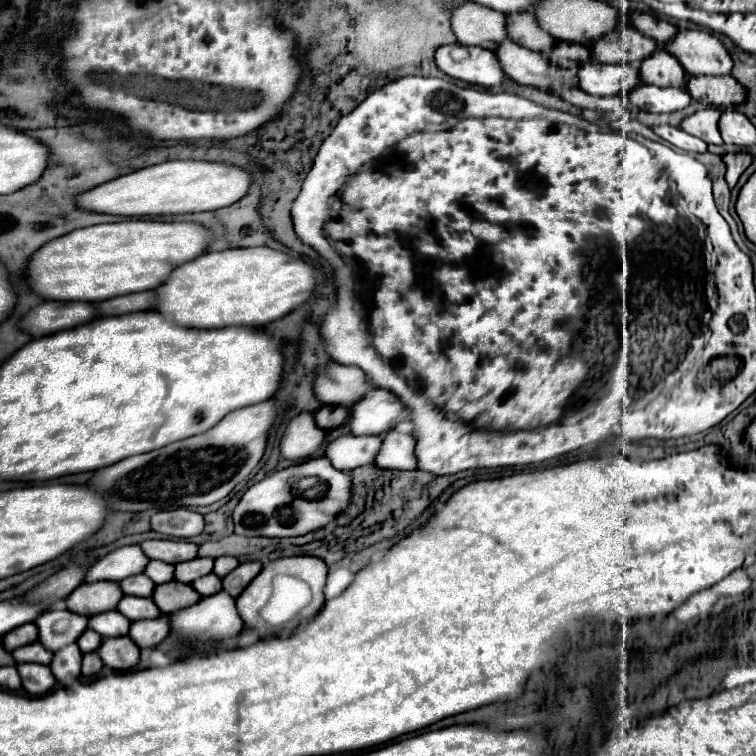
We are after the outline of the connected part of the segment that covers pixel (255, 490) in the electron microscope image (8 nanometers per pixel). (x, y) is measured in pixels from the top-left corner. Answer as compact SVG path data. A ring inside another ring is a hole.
M309 458L303 464L289 466L273 472L261 482L253 484L233 510L235 534L239 536L303 536L329 524L339 512L349 506L349 476L347 472L335 470L329 460Z

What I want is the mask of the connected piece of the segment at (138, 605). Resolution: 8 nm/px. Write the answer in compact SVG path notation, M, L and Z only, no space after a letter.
M123 596L117 610L131 622L147 620L147 618L153 620L153 618L161 616L161 610L155 606L155 602L151 598L137 598L137 596Z

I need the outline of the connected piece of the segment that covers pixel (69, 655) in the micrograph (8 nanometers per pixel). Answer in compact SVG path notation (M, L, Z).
M69 644L65 646L61 652L53 654L53 662L51 662L51 672L59 682L71 682L75 678L79 678L81 674L81 650L77 648L77 644Z

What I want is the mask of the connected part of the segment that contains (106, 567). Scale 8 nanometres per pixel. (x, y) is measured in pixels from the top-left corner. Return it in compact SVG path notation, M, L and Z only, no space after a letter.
M121 546L97 560L85 576L85 582L101 582L101 580L113 580L121 582L127 576L141 574L145 566L149 564L149 558L141 552L141 546Z

